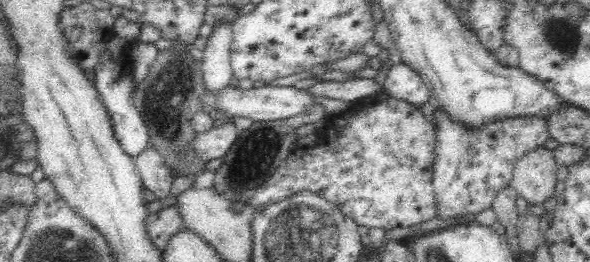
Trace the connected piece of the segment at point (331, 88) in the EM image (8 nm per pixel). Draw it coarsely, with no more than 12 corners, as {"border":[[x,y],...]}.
{"border":[[373,78],[324,81],[308,91],[354,102],[383,91]]}

